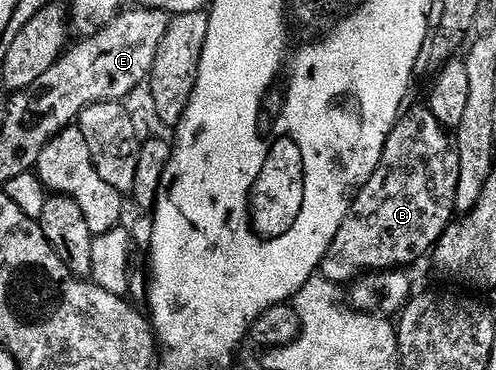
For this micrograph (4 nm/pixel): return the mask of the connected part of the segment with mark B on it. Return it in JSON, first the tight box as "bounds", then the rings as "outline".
{"bounds":[322,162,459,284],"outline":[[[379,162],[371,179],[355,195],[347,218],[327,249],[322,277],[336,284],[350,283],[368,272],[407,268],[423,253],[424,257],[434,250],[440,236],[452,225],[452,203],[458,183],[459,179],[451,174],[451,166],[443,166],[439,178],[431,178],[427,166],[403,170],[399,162]]]}

